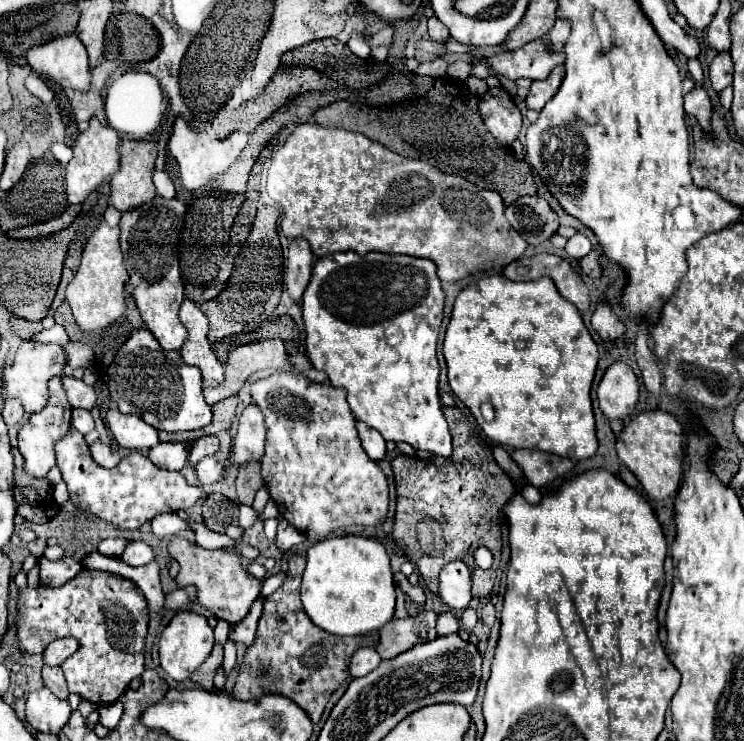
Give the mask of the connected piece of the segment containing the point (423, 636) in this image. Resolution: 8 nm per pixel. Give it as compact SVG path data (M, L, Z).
M421 610L419 614L403 620L399 618L389 620L389 624L385 624L379 632L381 634L381 640L377 646L379 656L389 660L409 650L417 642L435 640L437 638L435 622L437 622L437 614L433 610Z

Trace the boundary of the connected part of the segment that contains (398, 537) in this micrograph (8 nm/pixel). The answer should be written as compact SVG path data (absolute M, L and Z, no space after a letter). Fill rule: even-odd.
M445 408L445 418L451 428L453 436L453 454L449 458L415 458L399 454L393 460L393 474L397 482L397 514L393 524L393 540L397 546L407 554L407 558L417 564L423 582L427 588L437 594L439 588L439 572L451 560L463 560L473 568L473 598L485 598L491 594L495 584L495 572L501 558L501 516L503 506L517 494L513 480L497 466L493 458L493 446L487 444L469 424L467 416L459 408ZM479 546L487 546L493 552L493 566L489 570L479 570L473 560L473 552Z

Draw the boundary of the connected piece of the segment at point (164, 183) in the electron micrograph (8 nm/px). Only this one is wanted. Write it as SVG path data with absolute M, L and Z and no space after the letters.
M155 172L153 182L155 182L155 188L157 188L159 196L163 196L163 198L173 198L175 196L173 182L169 180L169 176L165 172Z

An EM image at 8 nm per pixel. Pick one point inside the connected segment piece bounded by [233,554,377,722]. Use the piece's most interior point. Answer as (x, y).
(291, 656)

